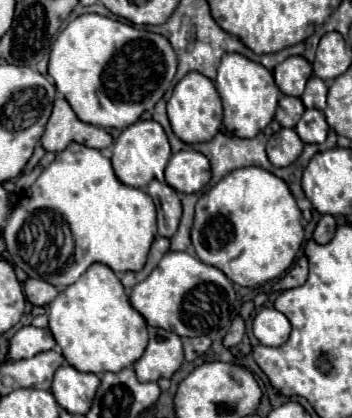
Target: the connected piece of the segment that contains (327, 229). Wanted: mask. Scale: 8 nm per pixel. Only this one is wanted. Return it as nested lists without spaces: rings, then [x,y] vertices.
[[[326,214],[326,216],[320,218],[320,222],[318,222],[316,230],[314,230],[314,240],[316,240],[318,244],[326,244],[326,242],[332,240],[334,232],[336,232],[336,220]]]

